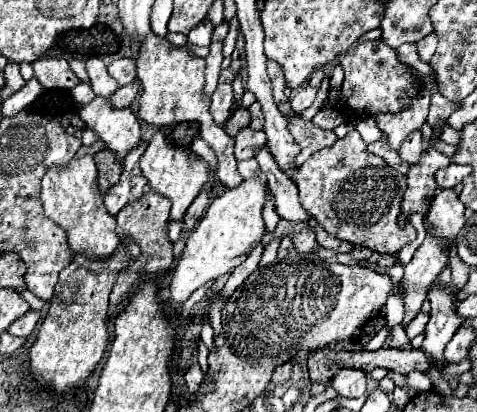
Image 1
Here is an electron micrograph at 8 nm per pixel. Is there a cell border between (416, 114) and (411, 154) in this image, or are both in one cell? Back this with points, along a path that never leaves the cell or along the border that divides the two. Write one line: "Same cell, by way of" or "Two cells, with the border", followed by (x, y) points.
Two cells, with the border (398, 151), (402, 147), (403, 141), (412, 132), (415, 132), (416, 130), (421, 130)

